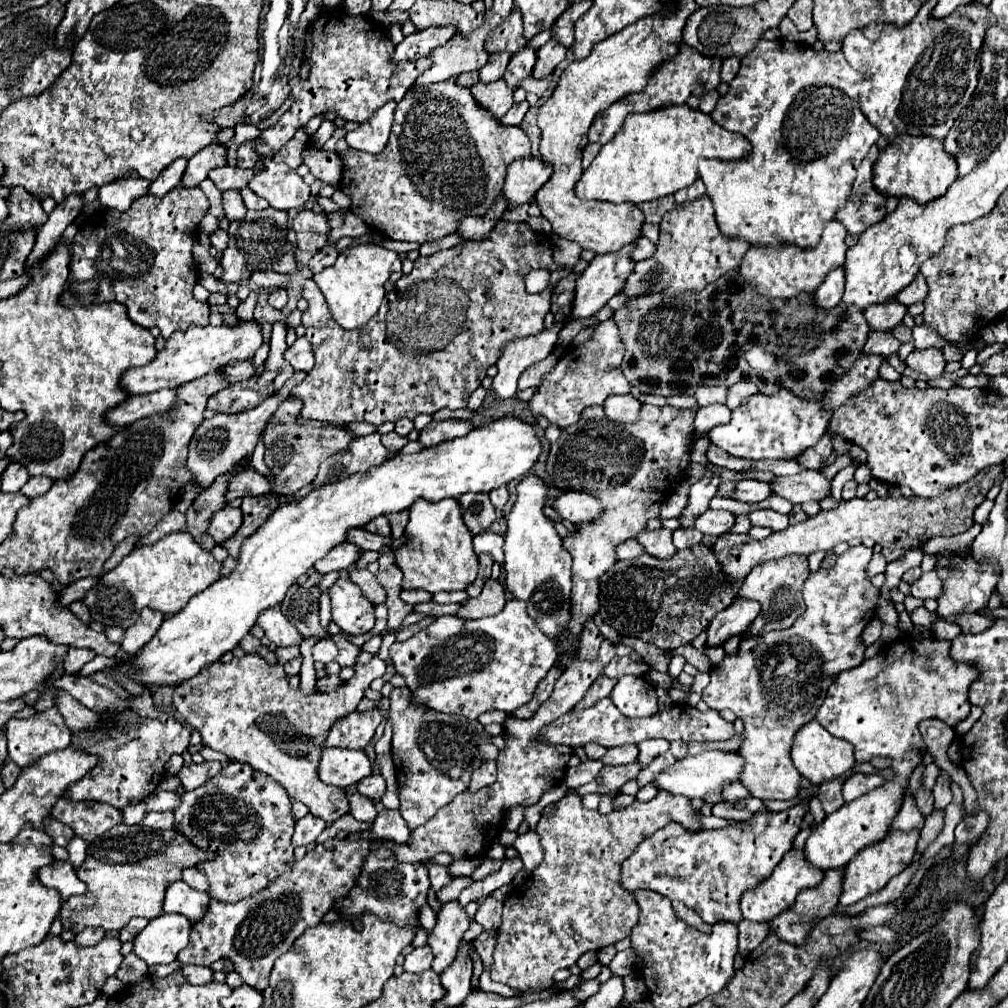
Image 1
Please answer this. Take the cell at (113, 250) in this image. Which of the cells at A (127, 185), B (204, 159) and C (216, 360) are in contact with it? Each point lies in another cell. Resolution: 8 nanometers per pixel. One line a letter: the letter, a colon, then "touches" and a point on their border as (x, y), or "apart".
A: touches (127, 208)
B: touches (189, 187)
C: touches (187, 329)

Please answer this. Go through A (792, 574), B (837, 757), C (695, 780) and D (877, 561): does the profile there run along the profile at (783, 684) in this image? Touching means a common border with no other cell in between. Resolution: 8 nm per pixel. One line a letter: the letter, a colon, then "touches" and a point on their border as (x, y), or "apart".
A: touches (795, 618)
B: touches (791, 748)
C: touches (742, 764)
D: touches (867, 567)

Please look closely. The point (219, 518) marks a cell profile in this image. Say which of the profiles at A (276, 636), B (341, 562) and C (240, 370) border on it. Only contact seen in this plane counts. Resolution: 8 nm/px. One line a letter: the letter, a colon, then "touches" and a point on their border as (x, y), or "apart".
A: apart
B: apart
C: apart

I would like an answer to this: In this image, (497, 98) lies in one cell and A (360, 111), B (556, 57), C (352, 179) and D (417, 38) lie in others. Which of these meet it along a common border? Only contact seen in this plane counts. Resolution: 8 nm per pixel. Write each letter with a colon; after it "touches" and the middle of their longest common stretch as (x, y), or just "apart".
A: apart
B: apart
C: touches (482, 105)
D: apart

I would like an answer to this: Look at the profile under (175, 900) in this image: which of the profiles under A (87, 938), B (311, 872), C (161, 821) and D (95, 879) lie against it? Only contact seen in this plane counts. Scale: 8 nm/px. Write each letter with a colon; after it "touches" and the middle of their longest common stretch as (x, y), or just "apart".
A: apart
B: touches (204, 913)
C: apart
D: touches (165, 892)

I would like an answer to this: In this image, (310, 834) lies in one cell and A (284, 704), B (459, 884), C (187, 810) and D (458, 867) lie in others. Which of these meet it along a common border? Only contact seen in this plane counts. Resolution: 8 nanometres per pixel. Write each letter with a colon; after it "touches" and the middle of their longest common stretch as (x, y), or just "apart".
A: touches (318, 817)
B: apart
C: touches (292, 835)
D: apart

